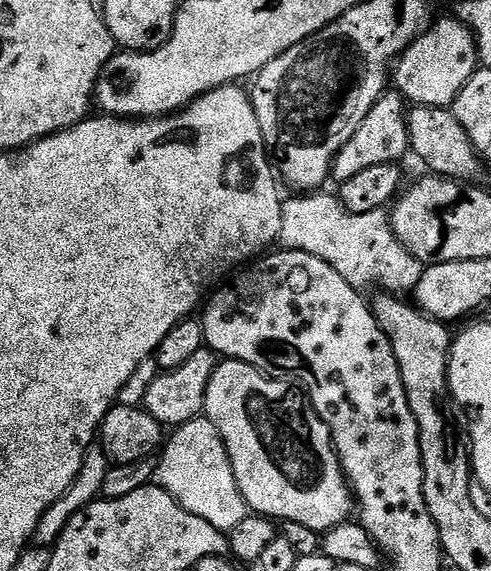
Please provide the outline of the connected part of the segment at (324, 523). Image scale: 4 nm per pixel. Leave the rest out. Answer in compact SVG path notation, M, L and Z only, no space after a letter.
M225 359L218 364L215 375L211 375L211 383L207 383L204 416L215 423L231 459L235 483L254 514L278 522L290 521L293 525L314 529L317 535L324 535L331 527L339 527L339 523L354 516L355 498L345 479L327 423L323 423L309 404L308 396L292 387L288 380L261 373L242 361Z

